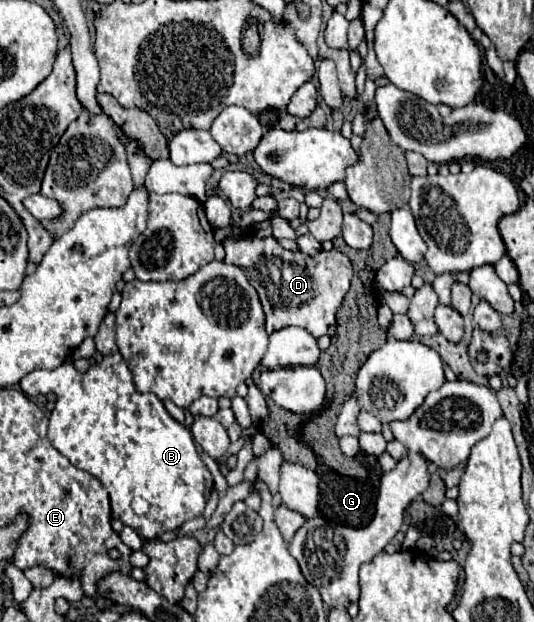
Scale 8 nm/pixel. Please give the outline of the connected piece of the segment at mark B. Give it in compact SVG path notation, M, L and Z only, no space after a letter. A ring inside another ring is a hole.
M119 351L113 355L105 355L87 373L79 373L71 363L63 363L53 371L33 371L21 379L20 388L28 396L39 393L57 395L47 431L51 445L59 453L63 453L75 467L91 473L101 481L101 485L109 493L113 517L119 517L125 525L133 527L143 539L155 539L165 531L175 531L185 521L203 515L205 503L211 497L213 477L197 453L191 431L167 413L163 401L157 399L157 395L139 393L133 387L133 373L129 371ZM134 501L147 501L147 513L137 515L134 509L138 504Z

